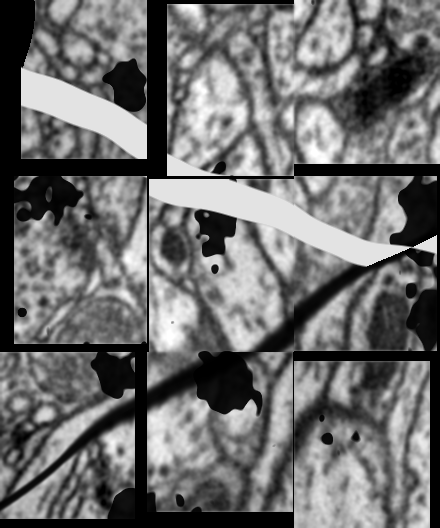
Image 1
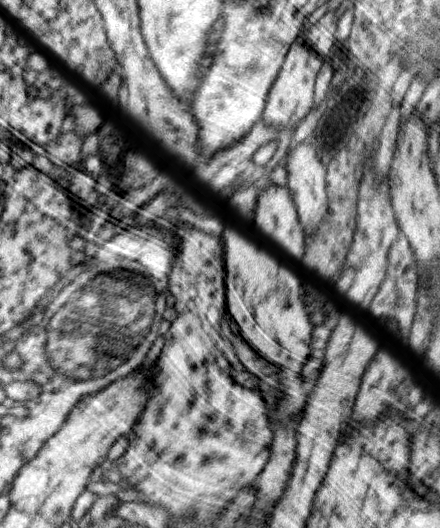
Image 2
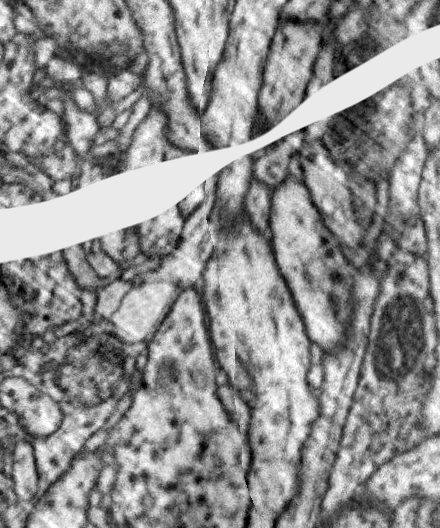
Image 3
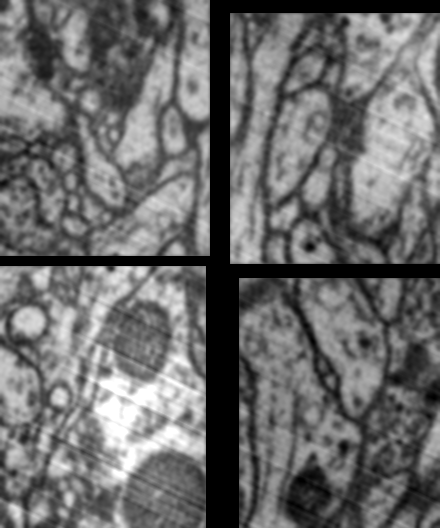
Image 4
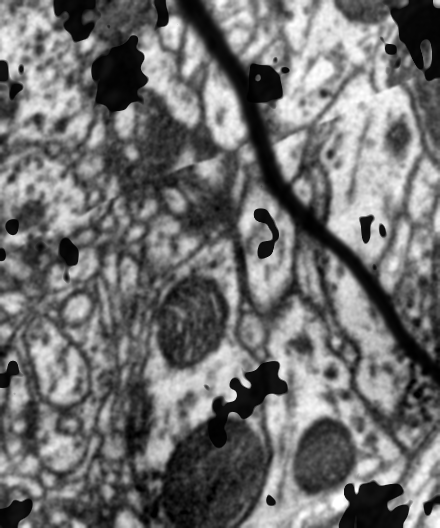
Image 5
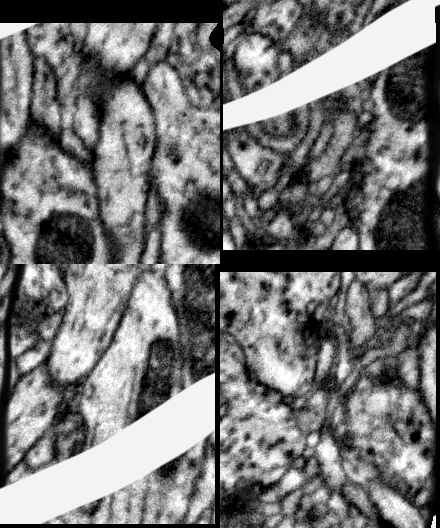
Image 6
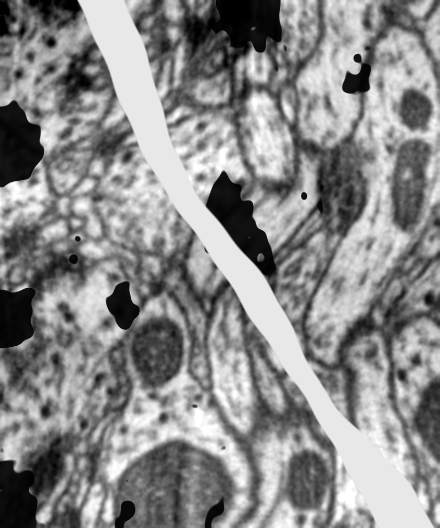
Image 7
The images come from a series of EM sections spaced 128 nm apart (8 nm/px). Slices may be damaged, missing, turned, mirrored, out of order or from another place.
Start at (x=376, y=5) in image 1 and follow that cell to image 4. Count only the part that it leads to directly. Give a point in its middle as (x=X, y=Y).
(x=306, y=72)

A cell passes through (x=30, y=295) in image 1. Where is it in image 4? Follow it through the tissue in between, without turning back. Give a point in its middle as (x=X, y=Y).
(x=14, y=203)

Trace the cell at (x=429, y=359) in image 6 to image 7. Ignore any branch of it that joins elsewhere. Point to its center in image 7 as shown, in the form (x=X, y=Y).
(x=267, y=136)

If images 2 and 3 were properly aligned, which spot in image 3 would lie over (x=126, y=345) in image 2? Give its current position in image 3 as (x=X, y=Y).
(x=108, y=398)

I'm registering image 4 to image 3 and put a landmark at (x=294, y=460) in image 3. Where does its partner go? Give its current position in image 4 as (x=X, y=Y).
(x=305, y=467)

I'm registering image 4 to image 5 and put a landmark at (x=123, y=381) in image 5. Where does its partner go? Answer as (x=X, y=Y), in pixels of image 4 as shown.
(x=77, y=397)

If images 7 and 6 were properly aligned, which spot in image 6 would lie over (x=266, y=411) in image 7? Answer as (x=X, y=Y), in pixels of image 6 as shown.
(x=39, y=179)

